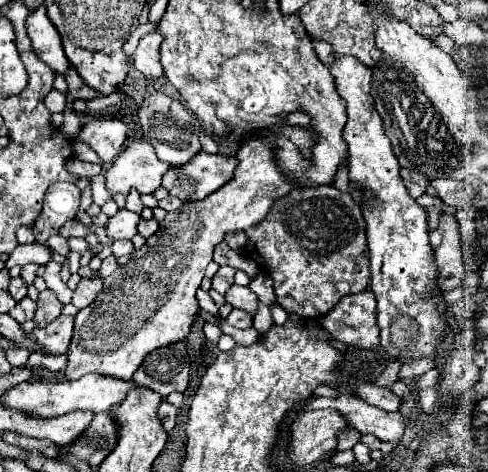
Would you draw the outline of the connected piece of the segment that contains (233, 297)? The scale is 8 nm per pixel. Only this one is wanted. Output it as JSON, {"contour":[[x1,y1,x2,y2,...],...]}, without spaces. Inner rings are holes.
{"contour":[[232,286,228,292,226,292,226,300,234,306,234,308,238,308,238,310,244,310,244,312,248,312,248,314,256,314,256,310,258,310,258,296,248,288,248,286]]}

